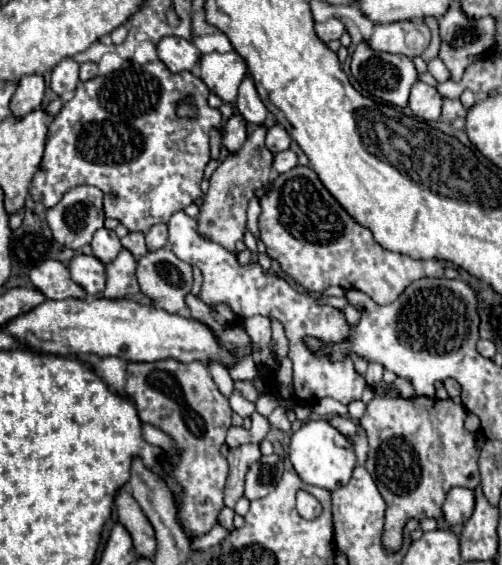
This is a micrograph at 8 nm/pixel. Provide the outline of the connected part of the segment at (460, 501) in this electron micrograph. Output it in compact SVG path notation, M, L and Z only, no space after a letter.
M452 488L444 500L442 514L448 526L464 524L474 510L474 492L468 488Z

